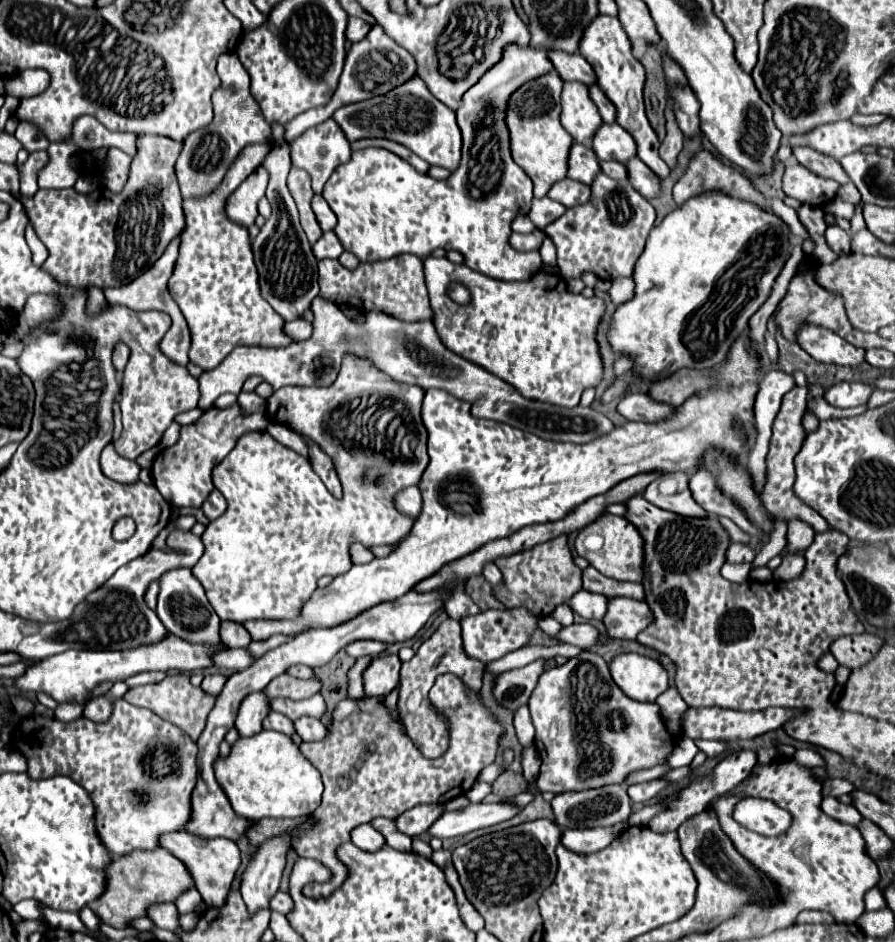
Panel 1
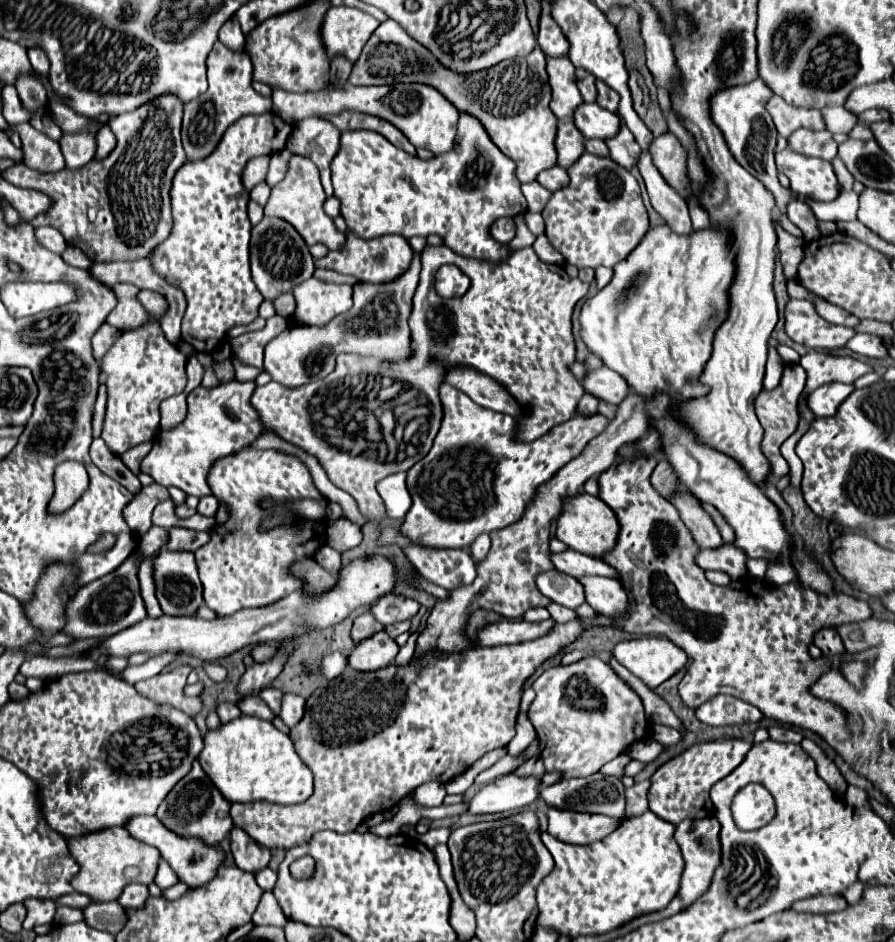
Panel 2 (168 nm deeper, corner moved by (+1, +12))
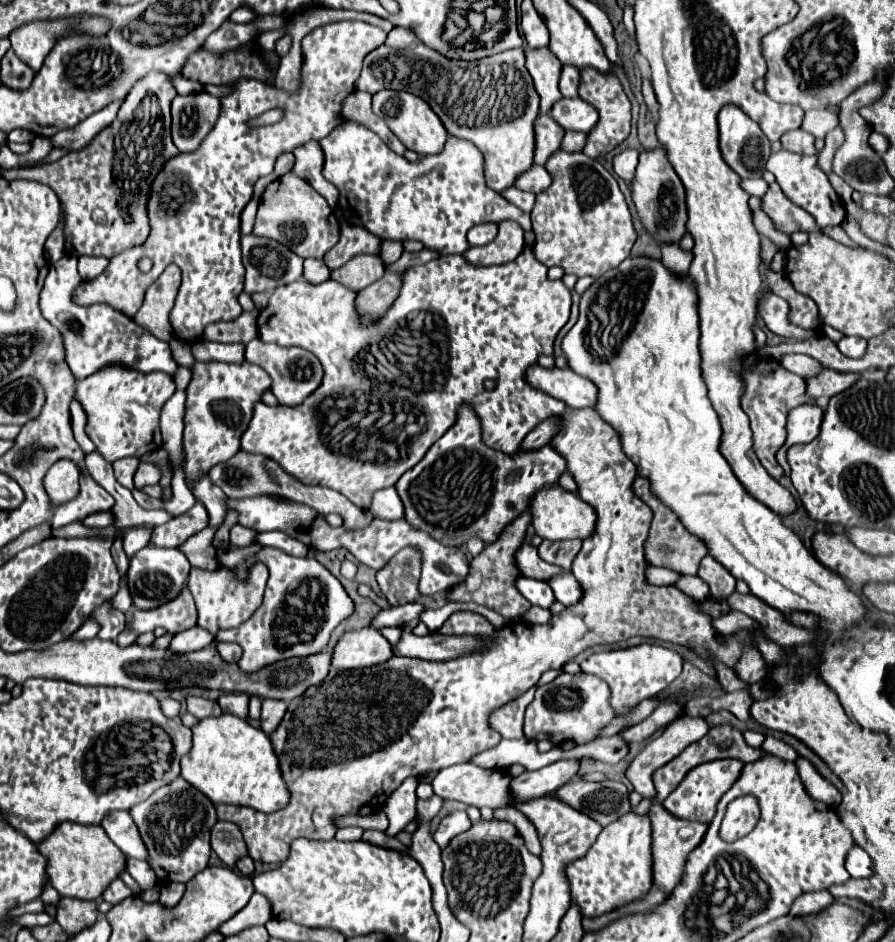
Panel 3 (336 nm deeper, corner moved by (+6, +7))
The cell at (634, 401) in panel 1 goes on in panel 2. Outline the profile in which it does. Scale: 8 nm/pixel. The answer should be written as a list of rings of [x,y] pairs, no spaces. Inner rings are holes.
[[[608,367],[590,369],[582,379],[582,387],[586,393],[598,397],[600,401],[614,403],[614,405],[618,405],[628,395],[626,381]]]

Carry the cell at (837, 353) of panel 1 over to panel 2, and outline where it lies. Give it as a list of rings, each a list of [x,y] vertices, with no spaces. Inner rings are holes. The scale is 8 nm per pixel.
[[[790,299],[784,309],[784,319],[788,337],[810,349],[844,347],[854,335],[854,329],[850,327],[840,327],[824,321],[810,301]]]

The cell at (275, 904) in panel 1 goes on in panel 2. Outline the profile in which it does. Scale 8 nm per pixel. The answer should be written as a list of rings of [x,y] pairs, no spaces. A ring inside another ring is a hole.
[[[260,869],[258,873],[254,873],[254,877],[256,877],[256,881],[258,881],[258,885],[264,889],[264,891],[272,891],[272,887],[274,887],[274,883],[276,883],[276,873],[272,871],[272,869]]]

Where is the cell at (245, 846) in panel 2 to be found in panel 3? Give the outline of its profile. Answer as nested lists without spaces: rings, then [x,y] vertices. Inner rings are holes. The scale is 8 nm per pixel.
[[[217,822],[211,830],[211,848],[219,856],[219,860],[227,866],[235,866],[241,858],[245,858],[247,844],[241,836],[241,830],[233,822]]]

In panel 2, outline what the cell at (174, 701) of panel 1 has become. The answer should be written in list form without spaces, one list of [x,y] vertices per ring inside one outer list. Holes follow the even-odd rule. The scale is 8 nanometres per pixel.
[[[176,667],[170,673],[160,673],[152,679],[136,683],[136,689],[142,695],[154,699],[156,703],[162,703],[162,705],[168,703],[176,709],[182,709],[186,715],[194,717],[202,709],[202,701],[200,701],[200,697],[186,697],[182,693],[190,671],[192,671],[192,667]]]

